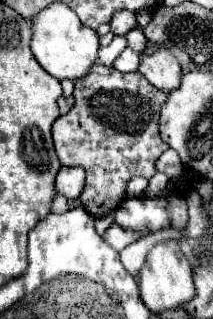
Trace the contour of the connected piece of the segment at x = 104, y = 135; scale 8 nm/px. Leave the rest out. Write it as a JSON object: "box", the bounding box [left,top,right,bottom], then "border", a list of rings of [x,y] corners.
{"box":[52,63,168,217],"border":[[[94,63],[86,79],[76,79],[74,85],[76,85],[74,107],[66,115],[58,117],[56,123],[52,125],[52,135],[56,135],[54,147],[62,165],[86,169],[86,187],[80,195],[82,207],[94,217],[104,217],[120,207],[120,203],[126,197],[126,185],[132,177],[140,175],[150,179],[156,173],[156,161],[168,149],[168,145],[160,139],[160,129],[158,129],[160,107],[168,95],[152,87],[148,79],[138,71],[120,73],[114,67],[106,67],[100,63]]]}

